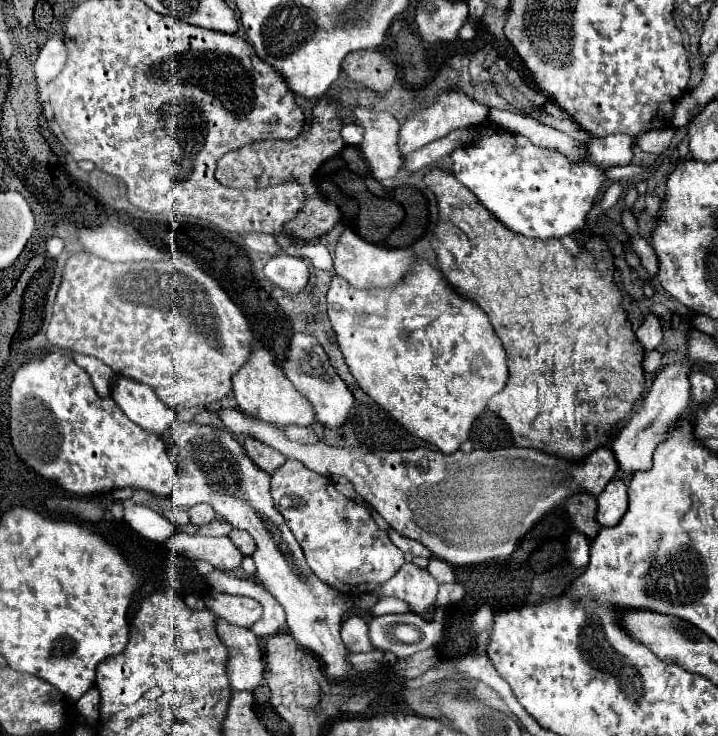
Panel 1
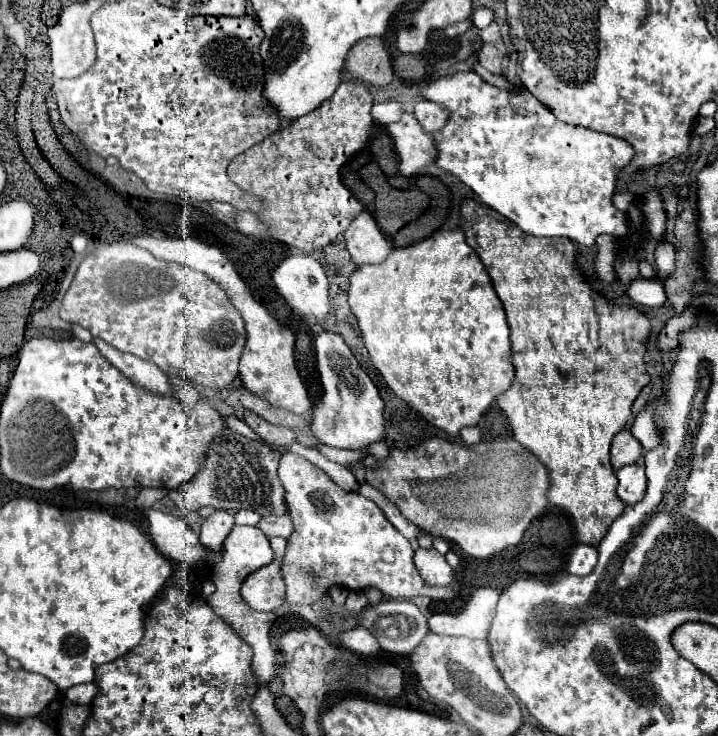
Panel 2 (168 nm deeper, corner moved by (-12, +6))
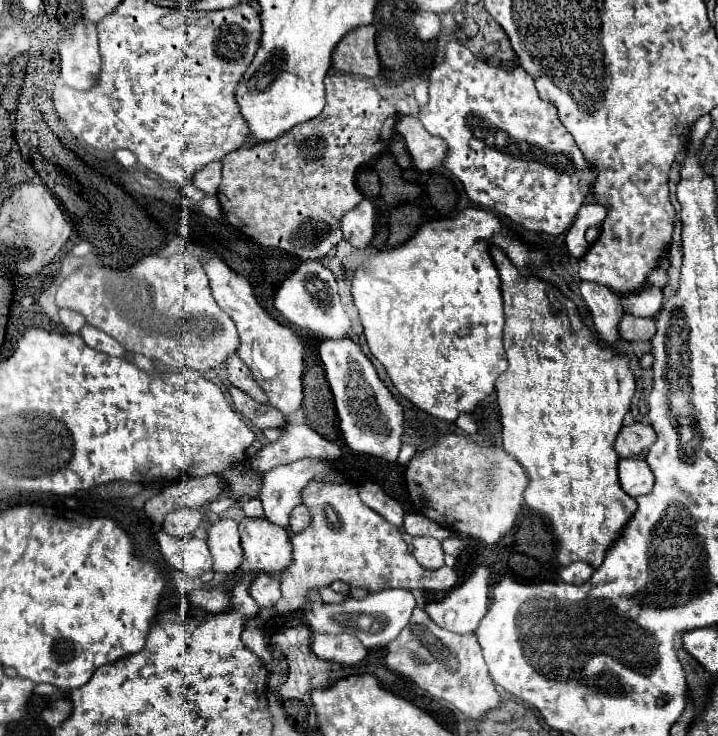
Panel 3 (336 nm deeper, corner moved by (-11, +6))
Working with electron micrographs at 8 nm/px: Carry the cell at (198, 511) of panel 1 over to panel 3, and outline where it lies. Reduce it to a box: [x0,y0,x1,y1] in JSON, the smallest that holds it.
[209,519,243,577]

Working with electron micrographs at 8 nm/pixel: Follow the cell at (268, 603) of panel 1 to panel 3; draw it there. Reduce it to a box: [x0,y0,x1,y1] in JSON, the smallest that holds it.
[313,633,367,665]

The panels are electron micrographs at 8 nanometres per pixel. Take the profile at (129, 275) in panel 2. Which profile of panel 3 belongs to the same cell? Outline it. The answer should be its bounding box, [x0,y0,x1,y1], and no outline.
[57,251,239,371]

